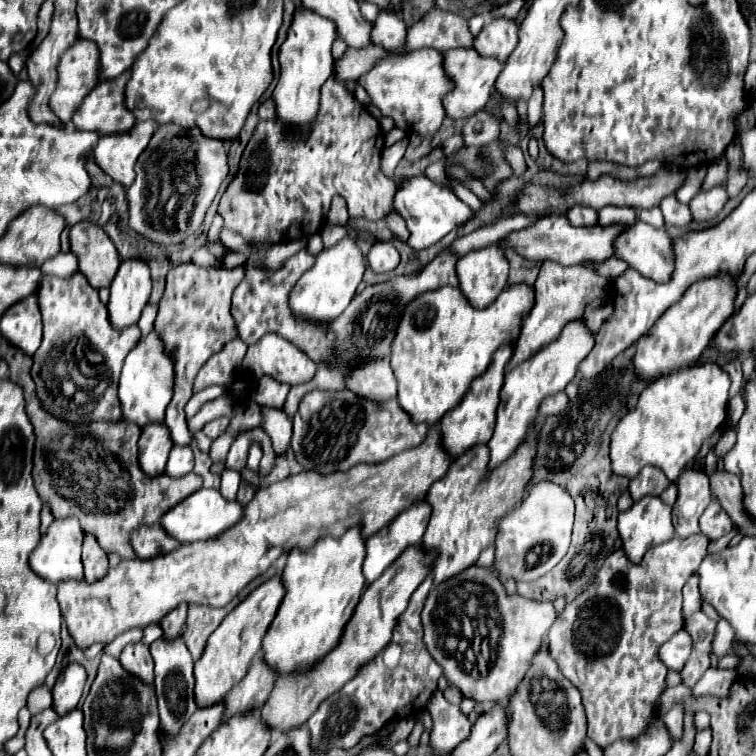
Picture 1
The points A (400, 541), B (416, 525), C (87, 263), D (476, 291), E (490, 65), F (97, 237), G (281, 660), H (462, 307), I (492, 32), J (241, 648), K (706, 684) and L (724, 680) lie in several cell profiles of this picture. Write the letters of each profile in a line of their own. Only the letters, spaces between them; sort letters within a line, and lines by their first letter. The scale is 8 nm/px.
A B
C F
D
E
G
H
I
J
K L

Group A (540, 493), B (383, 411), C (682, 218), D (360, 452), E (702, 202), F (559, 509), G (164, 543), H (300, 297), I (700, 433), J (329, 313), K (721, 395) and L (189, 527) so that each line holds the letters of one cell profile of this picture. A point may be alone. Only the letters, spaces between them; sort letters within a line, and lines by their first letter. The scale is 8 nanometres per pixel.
A F
B D
C
E
G
H J
I K
L

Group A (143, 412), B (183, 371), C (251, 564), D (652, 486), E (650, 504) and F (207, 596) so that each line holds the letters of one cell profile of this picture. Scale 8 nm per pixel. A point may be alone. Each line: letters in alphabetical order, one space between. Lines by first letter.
A
B
C F
D
E

